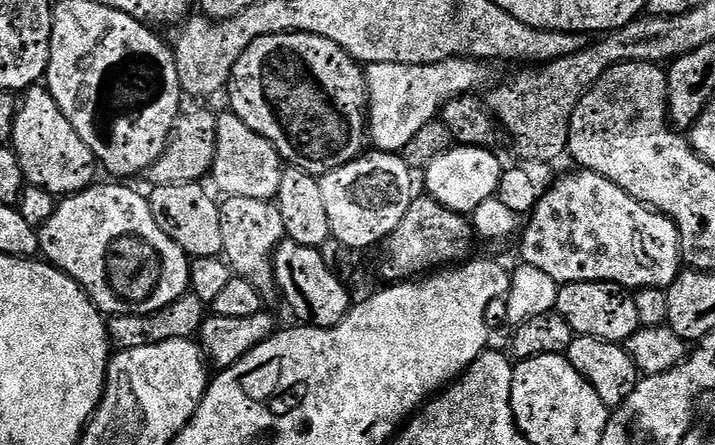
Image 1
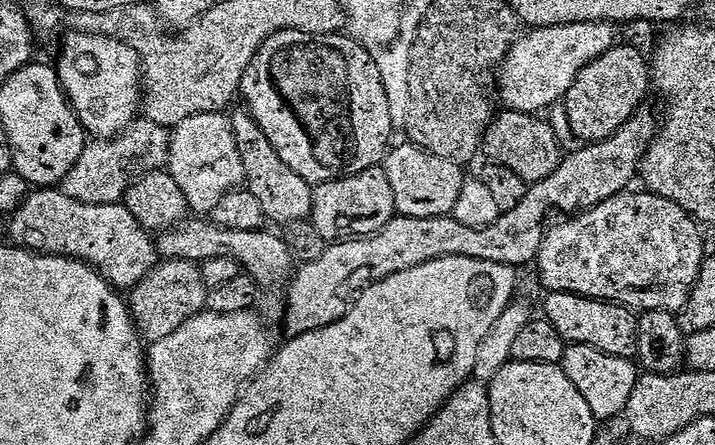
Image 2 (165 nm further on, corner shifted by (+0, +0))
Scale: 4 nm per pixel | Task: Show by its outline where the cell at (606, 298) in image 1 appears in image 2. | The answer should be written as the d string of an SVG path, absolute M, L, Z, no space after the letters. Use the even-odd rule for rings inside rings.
M548 292L548 301L544 304L543 315L562 334L569 345L585 344L608 355L635 357L638 346L637 317L633 309L623 304L614 304L606 300L592 300L588 296L575 296L569 292Z

